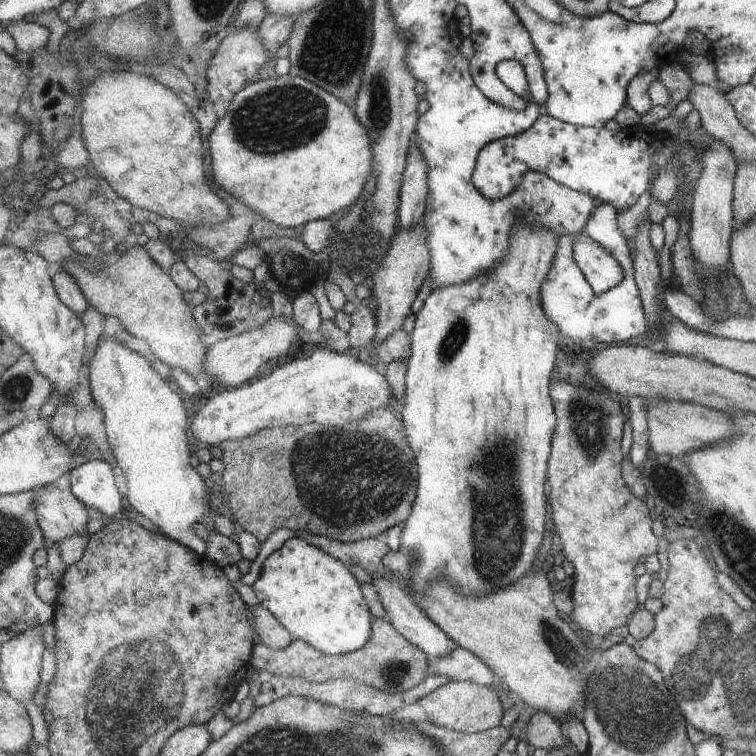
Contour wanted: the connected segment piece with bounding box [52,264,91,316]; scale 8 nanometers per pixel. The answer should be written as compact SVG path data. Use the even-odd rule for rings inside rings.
M61 264L52 265L52 275L61 299L66 303L66 306L83 316L91 302L79 285L77 278L73 277L73 274L70 274Z

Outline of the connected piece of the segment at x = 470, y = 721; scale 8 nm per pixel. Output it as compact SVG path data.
M451 680L450 684L425 696L419 704L425 708L431 723L461 733L481 733L500 727L506 711L500 695L491 686L470 681Z

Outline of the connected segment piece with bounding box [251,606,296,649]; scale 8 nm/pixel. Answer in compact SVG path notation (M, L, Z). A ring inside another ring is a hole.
M264 606L251 607L255 626L262 642L272 648L285 649L292 644L295 636Z

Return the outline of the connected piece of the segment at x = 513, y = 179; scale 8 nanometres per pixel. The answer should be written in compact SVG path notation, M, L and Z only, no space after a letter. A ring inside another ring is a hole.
M549 112L547 115L542 115L539 118L539 121L532 127L530 130L528 130L527 133L519 134L518 136L511 136L506 137L494 142L491 142L488 146L485 146L482 149L482 152L479 156L479 161L477 164L477 169L475 172L475 177L473 180L474 184L477 184L478 188L482 190L482 192L488 196L490 200L502 200L506 199L507 196L510 196L512 193L516 193L518 189L521 188L522 183L525 181L525 178L528 174L530 174L531 171L538 171L539 173L547 174L548 176L551 176L554 180L557 180L560 184L570 187L572 190L578 191L579 193L584 193L586 196L589 196L596 204L604 204L604 205L610 205L614 207L614 210L618 213L623 213L626 209L629 209L631 206L634 206L636 204L636 200L644 194L644 192L648 192L650 188L653 186L652 182L652 170L657 169L659 172L664 170L666 166L668 166L668 162L670 162L670 158L672 156L676 156L678 158L678 191L677 193L681 195L687 195L687 194L693 194L695 191L696 183L698 182L700 173L702 172L703 166L702 161L700 158L699 152L692 146L687 145L686 143L678 144L678 146L674 147L672 144L672 137L676 136L676 133L674 135L671 135L670 132L665 131L657 131L654 129L654 126L645 127L642 125L638 125L635 127L630 127L629 129L618 129L615 131L611 131L606 129L606 127L602 128L596 128L596 127L577 127L574 125L571 125L570 123L565 123L559 118L556 118L554 115L551 115Z

